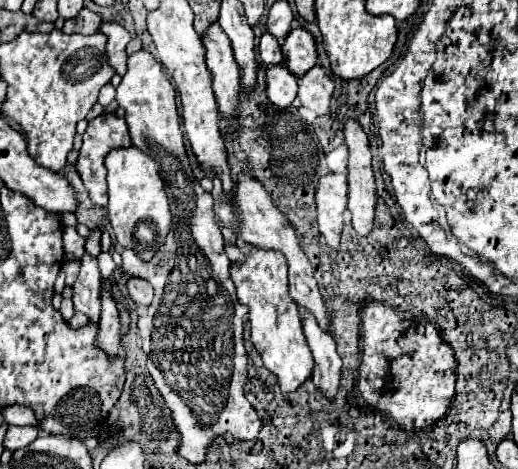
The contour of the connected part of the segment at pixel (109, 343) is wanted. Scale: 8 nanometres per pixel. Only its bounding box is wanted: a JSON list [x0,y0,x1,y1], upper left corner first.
[96,282,120,360]

